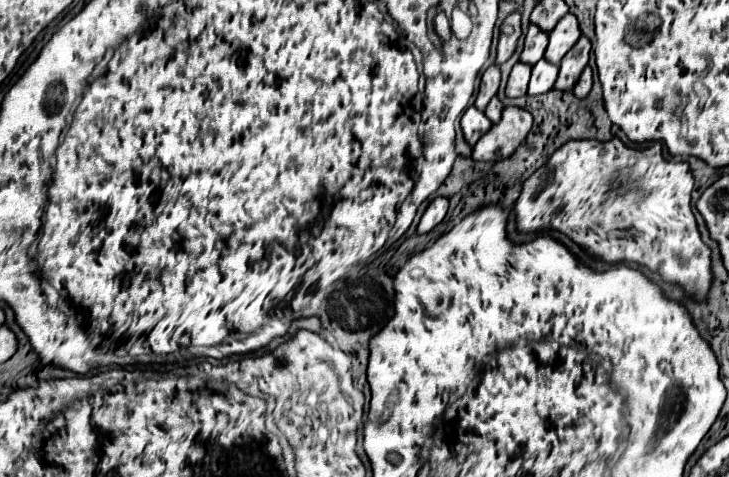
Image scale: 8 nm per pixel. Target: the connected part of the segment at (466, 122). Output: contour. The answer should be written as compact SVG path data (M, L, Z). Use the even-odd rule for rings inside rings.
M474 105L466 109L466 113L462 115L462 131L464 131L464 139L468 141L468 145L476 145L476 141L492 127L490 119L478 111Z

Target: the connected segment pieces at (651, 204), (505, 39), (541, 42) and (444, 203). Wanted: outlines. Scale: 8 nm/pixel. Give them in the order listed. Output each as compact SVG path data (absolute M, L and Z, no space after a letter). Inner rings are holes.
M618 137L600 143L594 139L568 141L552 153L548 163L540 167L522 187L518 201L514 203L518 231L534 233L538 229L556 229L566 233L590 255L598 255L608 263L632 261L656 271L664 281L678 283L688 295L704 299L712 275L710 275L710 249L702 243L696 219L690 211L690 193L694 179L688 163L674 163L662 157L660 145L646 149L630 149Z
M520 13L508 15L500 25L500 41L498 41L498 59L496 65L502 65L508 61L516 49L520 37Z
M530 25L528 33L526 33L526 41L524 41L524 51L520 55L520 63L536 65L544 57L546 41L548 41L548 35L544 31L540 31L536 25Z
M436 197L436 199L428 205L428 209L424 211L424 215L422 215L422 219L420 219L420 225L418 225L418 233L428 233L428 231L432 231L432 229L444 219L446 211L448 211L448 199L446 199L446 197Z

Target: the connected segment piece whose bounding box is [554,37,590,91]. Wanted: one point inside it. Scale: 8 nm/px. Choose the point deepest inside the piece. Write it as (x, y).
(574, 61)

